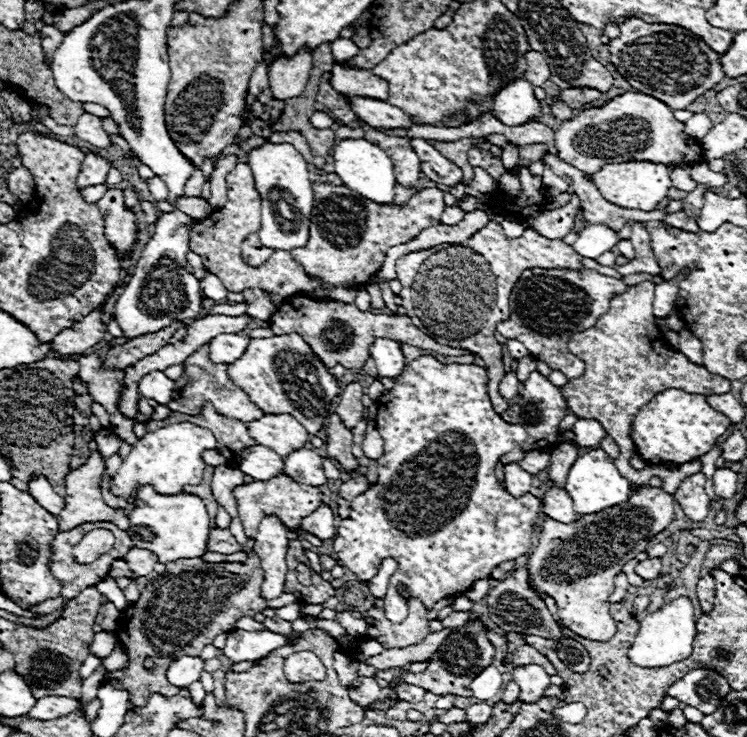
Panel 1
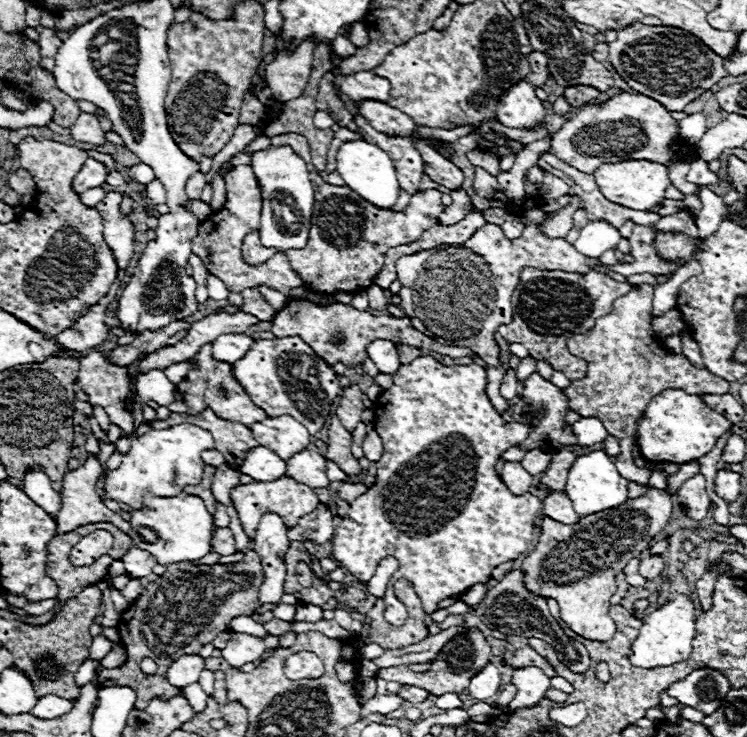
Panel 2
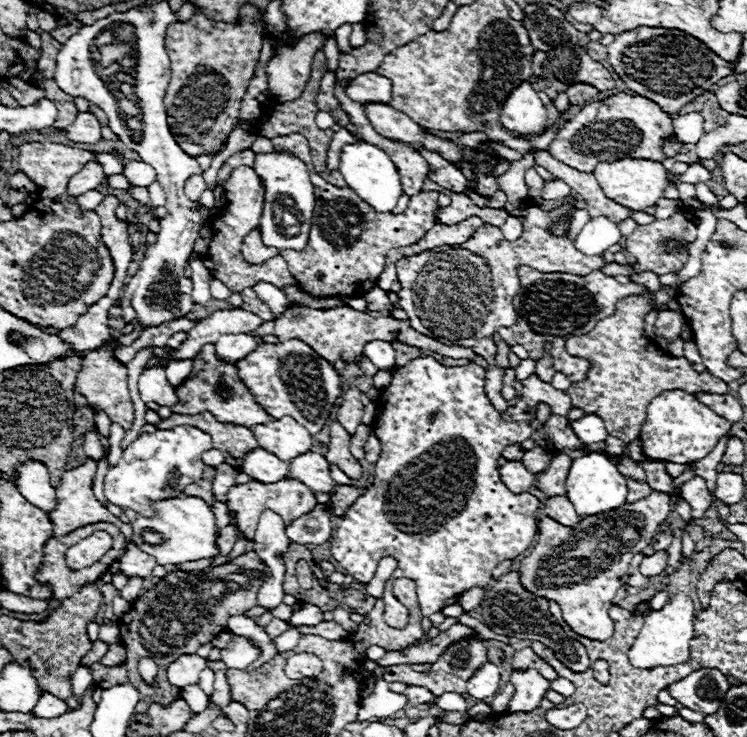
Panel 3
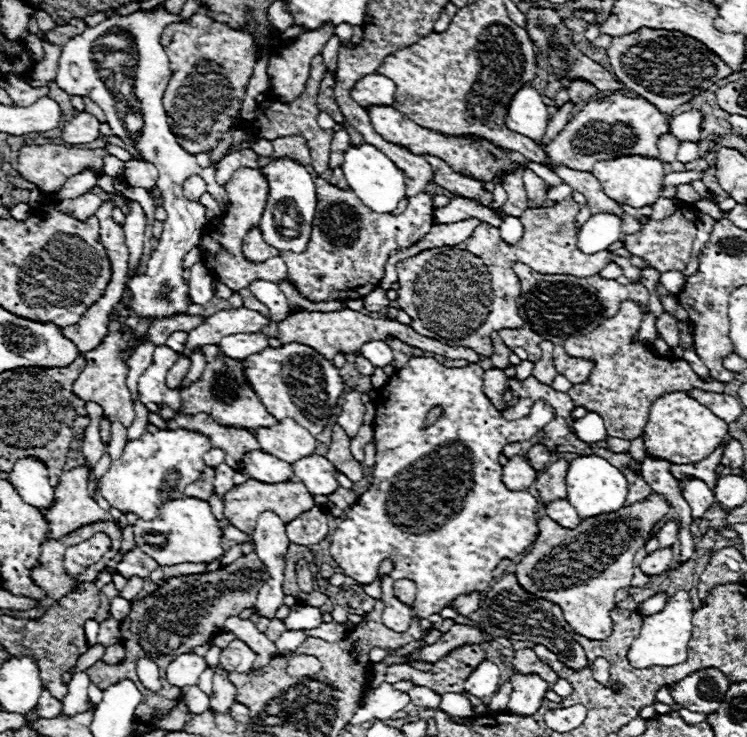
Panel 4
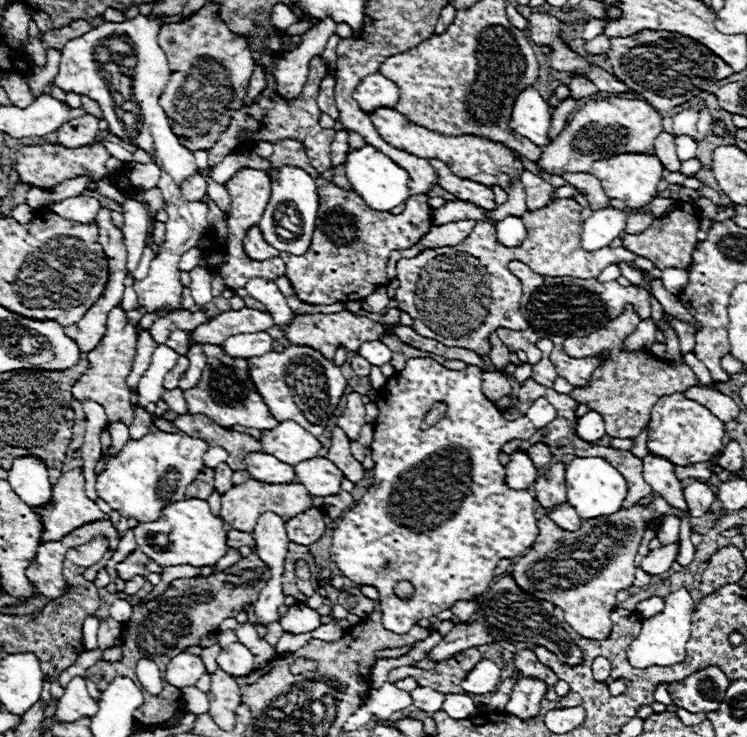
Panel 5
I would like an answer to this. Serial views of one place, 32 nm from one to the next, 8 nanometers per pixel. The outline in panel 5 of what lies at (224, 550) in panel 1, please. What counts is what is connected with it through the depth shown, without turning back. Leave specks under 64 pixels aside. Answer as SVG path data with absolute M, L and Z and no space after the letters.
M228 528L228 534L226 534L226 538L228 538L228 548L254 546L254 540L252 540L252 536L250 536L250 534L244 534L244 532L240 532L240 530L232 530L232 528Z

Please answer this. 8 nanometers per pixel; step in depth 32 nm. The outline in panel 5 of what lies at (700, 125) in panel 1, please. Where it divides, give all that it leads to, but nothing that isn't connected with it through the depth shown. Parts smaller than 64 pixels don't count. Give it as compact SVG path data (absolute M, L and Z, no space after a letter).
M680 112L676 116L672 116L672 128L676 136L692 136L696 138L698 134L698 112Z

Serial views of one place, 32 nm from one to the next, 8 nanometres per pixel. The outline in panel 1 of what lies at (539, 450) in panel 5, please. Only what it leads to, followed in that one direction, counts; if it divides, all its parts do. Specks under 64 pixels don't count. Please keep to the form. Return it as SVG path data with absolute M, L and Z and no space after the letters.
M532 452L526 454L526 458L520 462L522 470L528 470L530 474L538 474L540 470L544 470L550 462L550 454L548 452Z

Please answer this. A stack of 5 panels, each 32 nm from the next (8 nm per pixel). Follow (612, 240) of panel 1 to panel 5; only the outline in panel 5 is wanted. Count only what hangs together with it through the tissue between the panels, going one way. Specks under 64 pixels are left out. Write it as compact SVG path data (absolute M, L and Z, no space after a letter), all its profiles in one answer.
M598 210L582 226L580 244L584 250L600 250L610 246L614 238L620 238L628 212L622 210Z

